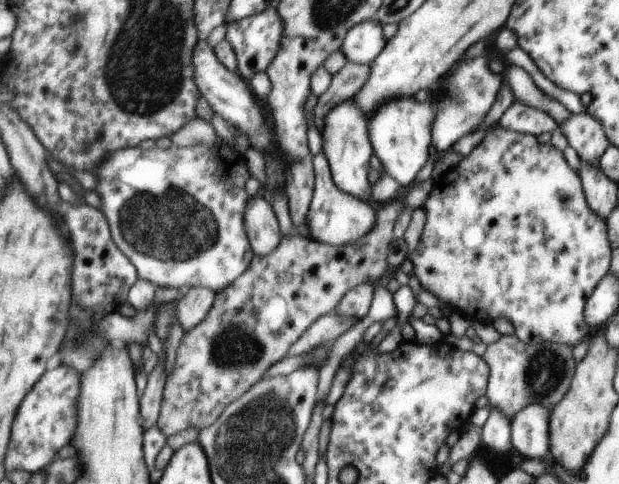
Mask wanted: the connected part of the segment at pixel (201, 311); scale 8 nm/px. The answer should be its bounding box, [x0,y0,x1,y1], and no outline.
[178,287,216,332]

